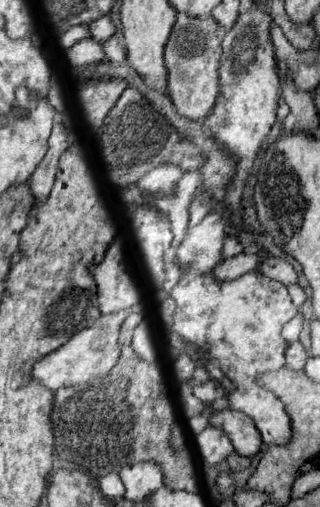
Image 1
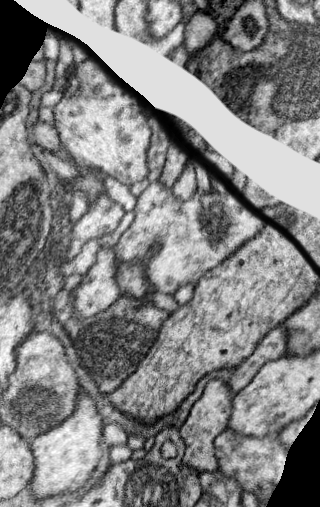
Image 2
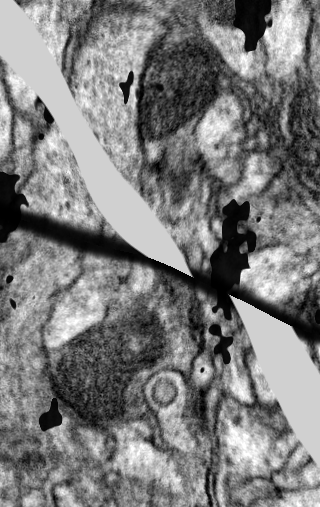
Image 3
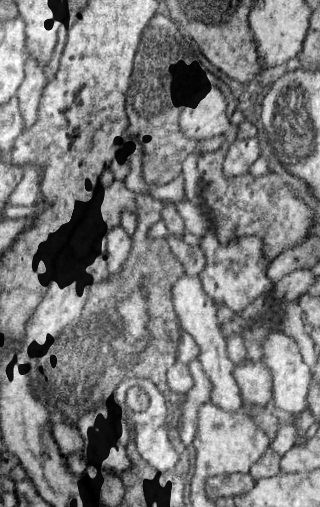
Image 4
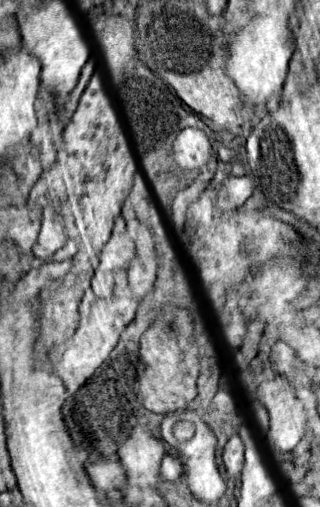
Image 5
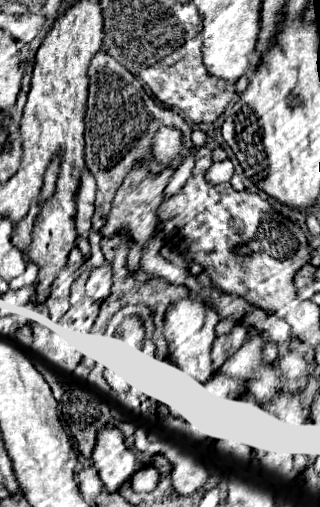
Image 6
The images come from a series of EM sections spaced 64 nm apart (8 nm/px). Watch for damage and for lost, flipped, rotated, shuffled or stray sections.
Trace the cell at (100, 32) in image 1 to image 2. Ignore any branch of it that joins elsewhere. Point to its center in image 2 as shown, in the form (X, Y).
(118, 453)

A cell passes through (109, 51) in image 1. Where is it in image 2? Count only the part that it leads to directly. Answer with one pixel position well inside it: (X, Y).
(114, 434)

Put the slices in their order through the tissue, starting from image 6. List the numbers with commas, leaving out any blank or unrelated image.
6, 5, 4, 3, 2, 1

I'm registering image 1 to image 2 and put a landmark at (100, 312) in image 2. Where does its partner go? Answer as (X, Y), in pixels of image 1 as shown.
(157, 165)

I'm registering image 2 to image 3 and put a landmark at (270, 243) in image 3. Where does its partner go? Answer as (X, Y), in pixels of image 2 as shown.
(92, 166)

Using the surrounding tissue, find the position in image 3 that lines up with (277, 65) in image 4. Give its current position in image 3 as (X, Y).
(285, 65)

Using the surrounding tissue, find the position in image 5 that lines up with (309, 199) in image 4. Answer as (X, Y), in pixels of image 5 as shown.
(299, 243)

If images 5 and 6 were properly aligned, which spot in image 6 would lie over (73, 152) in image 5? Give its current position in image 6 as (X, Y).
(24, 170)

